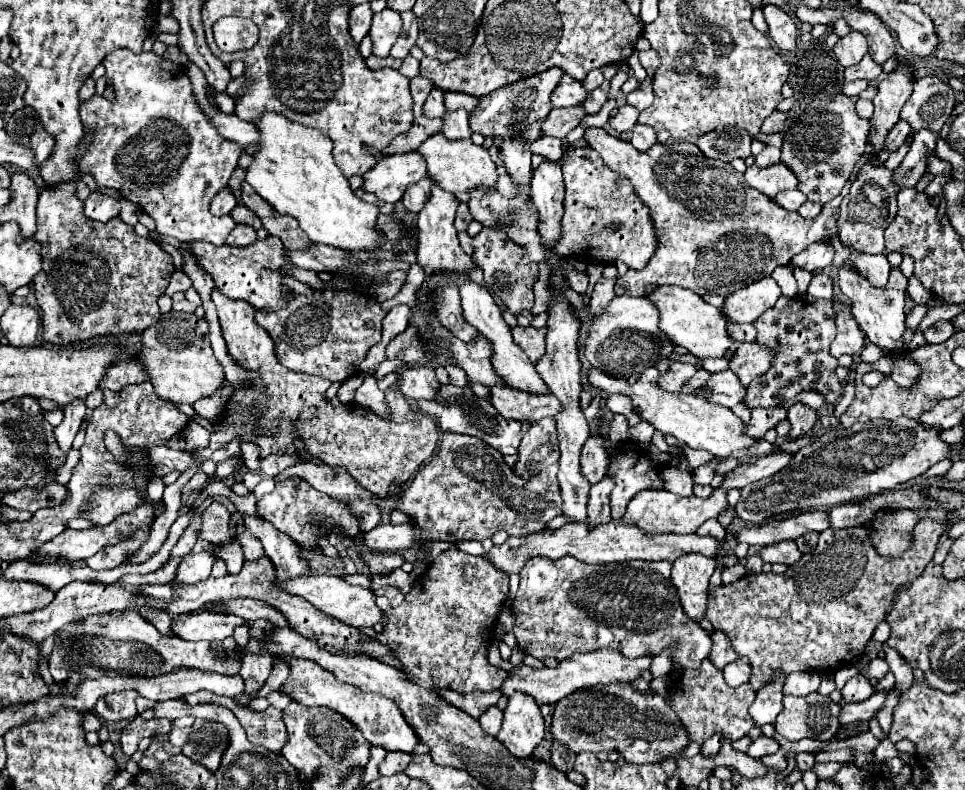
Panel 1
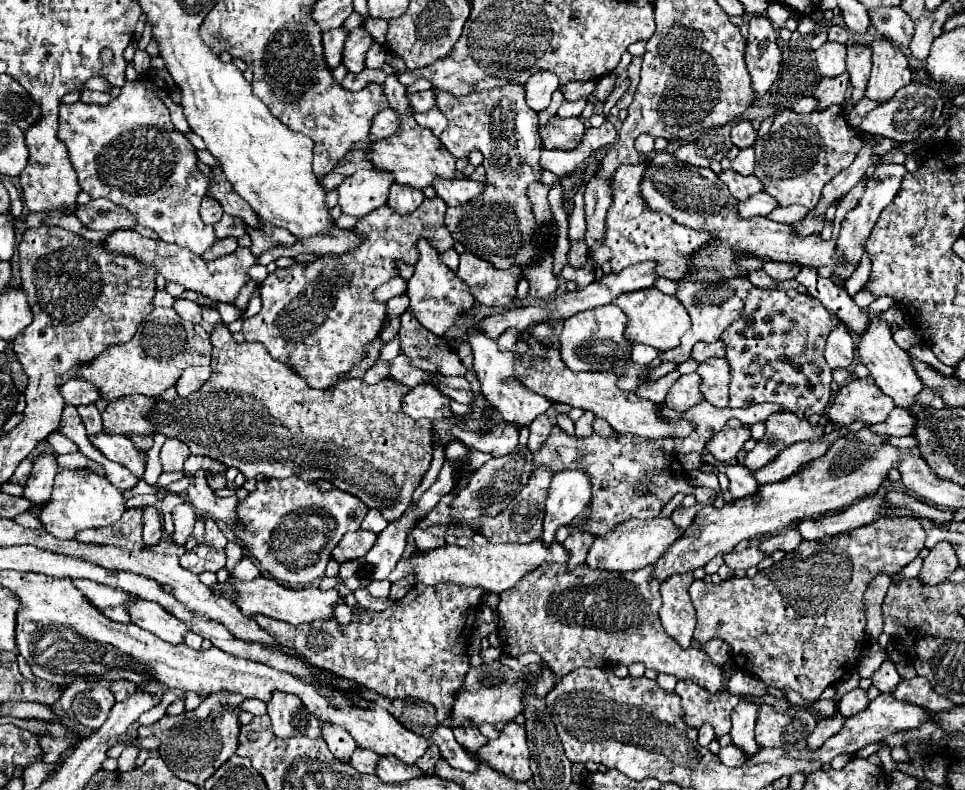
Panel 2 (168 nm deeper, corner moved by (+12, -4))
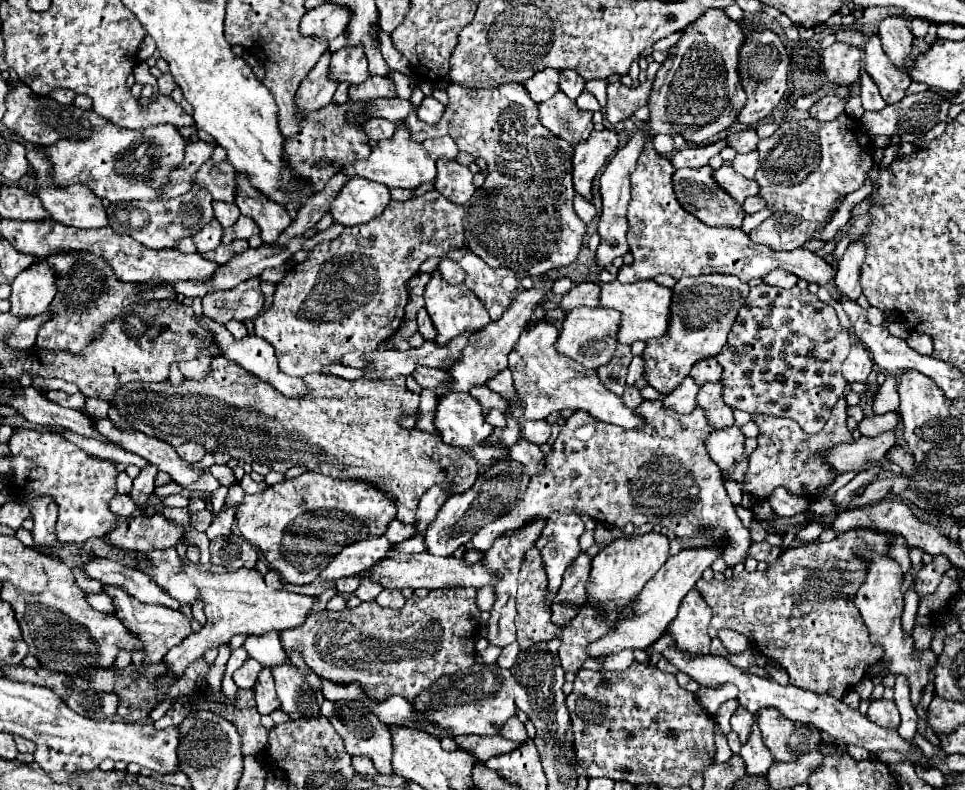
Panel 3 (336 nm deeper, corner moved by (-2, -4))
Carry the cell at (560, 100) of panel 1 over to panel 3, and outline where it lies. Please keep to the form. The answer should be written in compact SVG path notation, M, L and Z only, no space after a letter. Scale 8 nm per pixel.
M544 69L544 71L536 73L534 77L530 77L524 83L524 87L528 89L532 101L542 103L542 101L554 97L554 93L560 91L558 81L560 81L560 71L558 69Z

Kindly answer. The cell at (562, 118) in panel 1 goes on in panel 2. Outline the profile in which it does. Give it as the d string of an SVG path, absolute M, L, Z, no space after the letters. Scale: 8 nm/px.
M578 99L578 101L564 101L558 109L558 115L560 117L576 117L584 111L586 107L586 99Z

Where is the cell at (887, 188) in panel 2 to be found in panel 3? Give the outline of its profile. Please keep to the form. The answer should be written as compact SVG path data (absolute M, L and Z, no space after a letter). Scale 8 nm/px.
M858 239L848 245L846 253L838 261L836 287L852 301L856 301L862 295L862 287L858 283L858 273L862 269L864 257L866 257L866 243L862 239Z

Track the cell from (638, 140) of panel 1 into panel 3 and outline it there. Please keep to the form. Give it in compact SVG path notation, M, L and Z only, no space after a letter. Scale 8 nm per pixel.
M656 135L654 137L654 147L660 155L670 155L674 151L674 143L670 135Z

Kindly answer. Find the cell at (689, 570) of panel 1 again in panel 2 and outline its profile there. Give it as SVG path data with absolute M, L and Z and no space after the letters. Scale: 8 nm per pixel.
M682 573L670 577L664 585L660 585L662 593L662 607L660 607L660 621L666 633L682 647L688 649L696 625L696 611L688 595L688 587L692 585L692 573Z

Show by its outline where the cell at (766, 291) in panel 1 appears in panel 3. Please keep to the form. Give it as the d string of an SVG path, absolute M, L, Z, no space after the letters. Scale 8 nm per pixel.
M698 275L698 277L682 277L674 285L672 297L672 319L666 337L652 339L646 343L642 353L644 357L644 375L648 383L660 393L674 391L682 379L690 373L692 365L704 357L718 355L722 345L726 345L726 337L734 325L734 317L738 309L746 303L750 293L750 285L732 275Z

